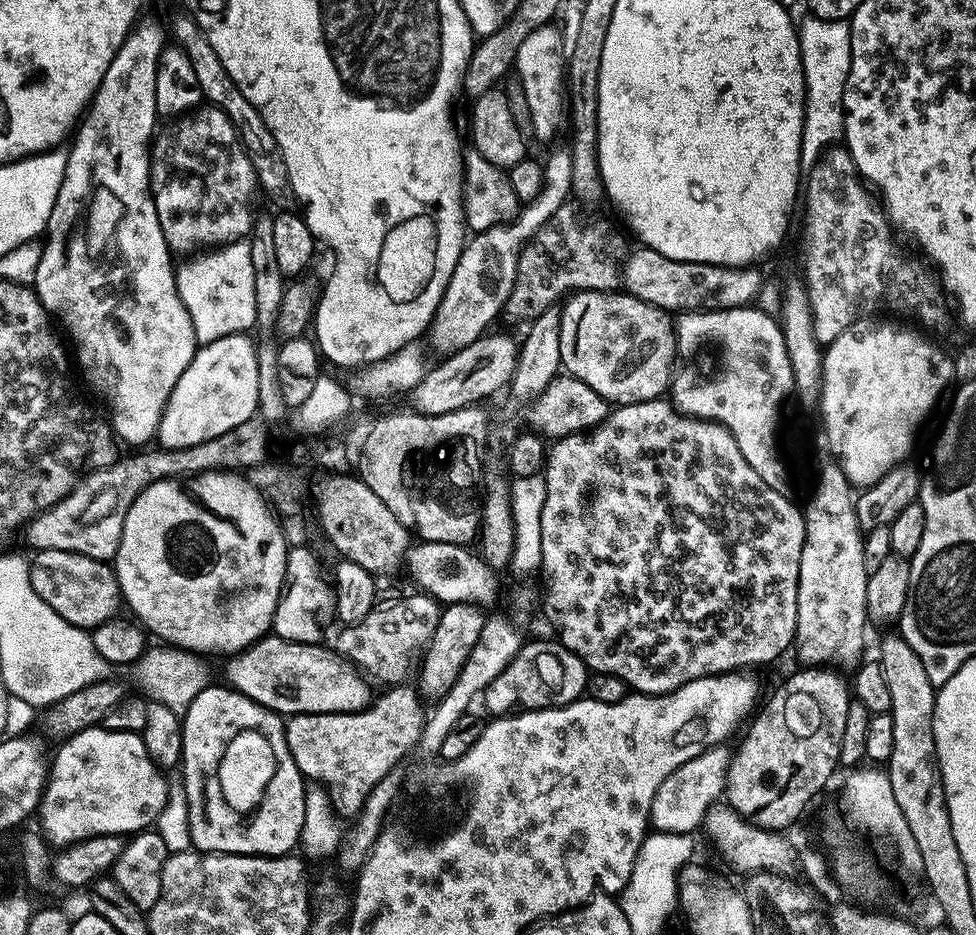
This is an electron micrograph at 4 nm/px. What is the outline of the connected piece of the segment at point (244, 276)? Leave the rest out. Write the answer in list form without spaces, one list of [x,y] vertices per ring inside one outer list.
[[[247,239],[234,240],[211,250],[204,250],[201,256],[188,260],[176,268],[176,289],[184,309],[188,311],[197,345],[203,346],[218,338],[226,338],[235,332],[247,333],[255,325],[254,318],[254,266],[250,266],[250,243]]]

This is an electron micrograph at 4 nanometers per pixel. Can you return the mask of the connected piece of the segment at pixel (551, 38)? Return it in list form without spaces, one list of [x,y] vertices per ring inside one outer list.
[[[545,26],[534,30],[518,46],[514,76],[517,76],[518,87],[524,92],[530,106],[530,118],[539,139],[548,140],[566,120],[566,53],[564,38],[556,26]]]

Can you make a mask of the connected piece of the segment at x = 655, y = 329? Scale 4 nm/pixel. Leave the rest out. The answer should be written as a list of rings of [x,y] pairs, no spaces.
[[[624,290],[577,291],[560,308],[560,363],[567,375],[586,382],[609,405],[661,399],[669,391],[676,363],[673,317]]]

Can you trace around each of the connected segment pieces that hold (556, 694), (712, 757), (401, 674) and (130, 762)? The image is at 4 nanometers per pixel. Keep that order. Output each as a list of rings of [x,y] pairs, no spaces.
[[[529,639],[506,666],[506,670],[502,670],[502,674],[498,674],[498,678],[484,688],[482,701],[496,718],[515,713],[517,709],[560,708],[581,699],[587,691],[589,679],[590,670],[559,641]]]
[[[717,746],[714,748],[706,748],[702,754],[698,754],[698,758],[690,758],[690,762],[686,762],[682,766],[678,766],[678,770],[674,770],[674,774],[670,774],[670,778],[666,778],[666,782],[662,782],[662,786],[658,790],[658,794],[654,794],[654,802],[652,803],[652,819],[650,821],[651,827],[657,832],[687,832],[689,834],[695,833],[695,828],[698,829],[703,825],[706,814],[717,802],[725,795],[726,785],[728,783],[728,768],[732,765],[733,753],[727,752],[727,747]]]
[[[415,595],[393,604],[381,603],[372,608],[362,622],[341,627],[334,643],[335,651],[356,665],[365,677],[376,679],[383,686],[407,685],[432,641],[442,611],[441,605],[431,596]]]
[[[97,726],[75,732],[62,744],[57,752],[55,749],[51,759],[48,785],[44,788],[38,809],[38,817],[44,823],[43,835],[53,845],[70,845],[91,836],[135,834],[155,825],[158,814],[162,814],[162,808],[166,806],[169,777],[148,757],[141,733],[112,732]]]

